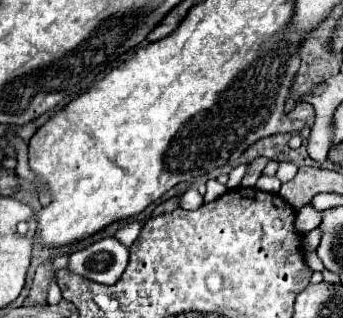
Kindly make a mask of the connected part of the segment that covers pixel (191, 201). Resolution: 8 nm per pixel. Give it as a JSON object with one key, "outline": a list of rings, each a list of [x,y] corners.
{"outline":[[[189,188],[183,196],[179,196],[179,208],[183,208],[183,210],[195,210],[201,204],[203,204],[203,198],[197,192],[197,188]]]}

